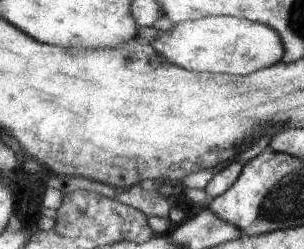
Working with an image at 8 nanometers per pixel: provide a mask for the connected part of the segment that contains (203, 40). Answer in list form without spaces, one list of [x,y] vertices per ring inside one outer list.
[[[213,16],[197,21],[184,21],[176,24],[170,31],[161,31],[161,35],[153,45],[172,64],[200,72],[228,73],[236,76],[248,76],[259,70],[277,65],[285,60],[287,48],[281,32],[269,24],[254,22],[250,19],[243,19],[233,16]]]

